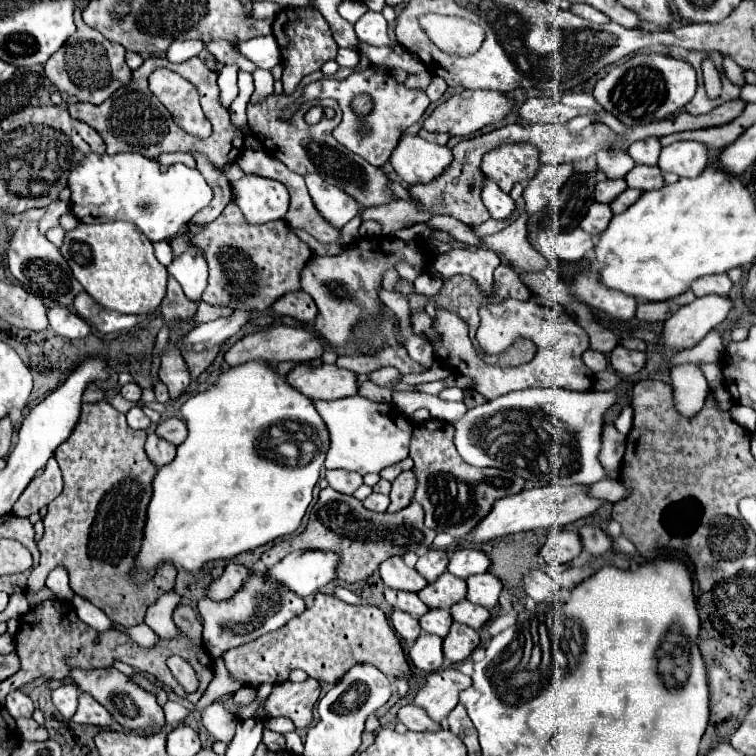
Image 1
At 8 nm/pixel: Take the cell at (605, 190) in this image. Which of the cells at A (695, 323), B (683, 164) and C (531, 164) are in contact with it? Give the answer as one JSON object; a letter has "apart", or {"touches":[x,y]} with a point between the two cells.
{"A":"apart","B":"apart","C":"apart"}

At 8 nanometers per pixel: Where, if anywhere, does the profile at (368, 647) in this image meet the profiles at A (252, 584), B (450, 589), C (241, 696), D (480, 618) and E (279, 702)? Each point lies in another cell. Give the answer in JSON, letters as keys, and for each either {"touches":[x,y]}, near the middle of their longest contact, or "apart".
{"A":{"touches":[263,634]},"B":"apart","C":{"touches":[249,686]},"D":"apart","E":{"touches":[314,679]}}

